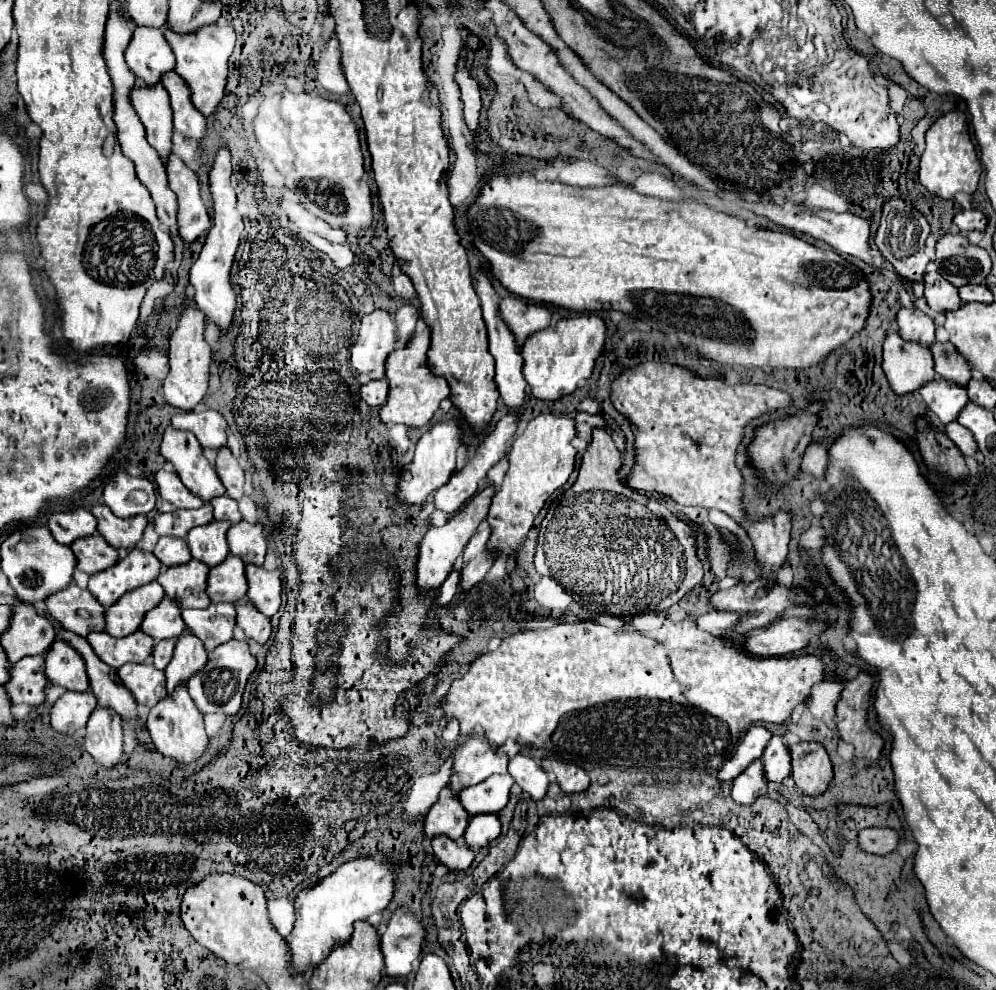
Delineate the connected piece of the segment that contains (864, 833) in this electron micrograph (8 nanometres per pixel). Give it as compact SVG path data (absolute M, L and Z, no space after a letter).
M864 828L858 832L858 844L868 854L888 854L896 848L898 836L890 828Z

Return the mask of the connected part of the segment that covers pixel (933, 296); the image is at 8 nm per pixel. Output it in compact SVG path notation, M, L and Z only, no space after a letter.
M926 272L924 274L924 286L926 286L924 298L926 298L930 310L946 312L946 310L956 310L960 306L958 288L954 288L938 272Z

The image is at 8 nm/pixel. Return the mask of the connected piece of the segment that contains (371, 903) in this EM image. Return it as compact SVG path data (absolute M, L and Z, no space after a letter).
M356 858L344 862L334 874L326 876L312 888L298 892L294 900L296 924L286 936L290 948L290 970L294 974L306 974L316 970L328 954L348 942L352 936L352 924L368 920L370 914L382 912L394 894L394 870L390 862L376 862L374 858Z

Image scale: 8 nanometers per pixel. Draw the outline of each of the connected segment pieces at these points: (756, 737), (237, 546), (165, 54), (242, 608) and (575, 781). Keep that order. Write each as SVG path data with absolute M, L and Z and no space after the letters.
M752 726L742 744L738 746L738 750L734 752L734 756L720 768L718 778L720 780L734 780L750 762L758 760L764 754L764 748L768 746L768 740L772 738L770 730L766 730L764 726Z
M238 522L228 530L228 546L230 554L242 558L244 564L262 566L266 554L266 538L262 532L262 524Z
M136 26L126 48L128 68L146 84L154 84L168 70L174 70L174 54L160 28Z
M238 602L236 604L236 626L240 626L250 640L256 640L258 644L264 644L270 638L272 624L268 616L260 614L250 602Z
M546 758L542 760L542 770L546 774L550 774L550 770L554 772L556 776L556 782L558 786L566 792L566 794L572 794L572 792L584 792L590 784L586 772L574 764L566 764L566 762L560 762L560 760L554 760L554 758Z

